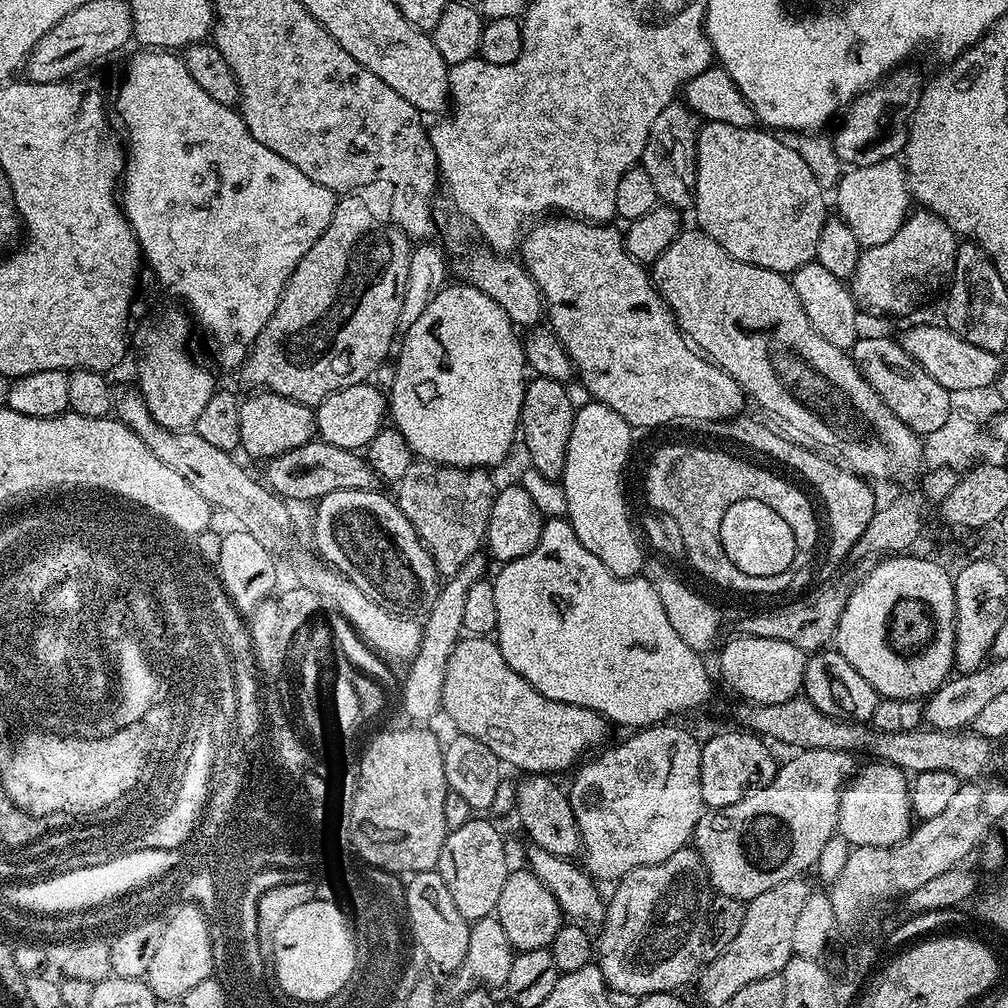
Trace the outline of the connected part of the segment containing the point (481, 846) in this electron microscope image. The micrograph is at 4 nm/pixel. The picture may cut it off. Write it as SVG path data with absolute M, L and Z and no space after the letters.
M479 818L468 820L466 826L451 829L444 839L438 871L442 882L446 882L446 890L450 890L450 895L454 897L462 918L475 922L493 915L510 871L508 852L504 849L499 830L490 821Z

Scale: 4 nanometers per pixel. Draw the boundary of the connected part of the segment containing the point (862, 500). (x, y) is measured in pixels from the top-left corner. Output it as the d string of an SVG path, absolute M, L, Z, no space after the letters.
M790 438L788 443L784 444L784 456L780 456L780 459L788 460L788 463L800 468L823 492L825 500L828 501L828 508L832 508L832 532L833 536L836 536L836 544L831 544L832 560L838 560L844 564L849 559L854 542L862 538L862 530L866 530L870 518L874 518L878 499L876 500L875 494L872 493L873 485L863 476L858 476L847 467L841 466L835 459L827 460L826 457L819 456L824 454L811 447L808 448L803 448L795 439Z

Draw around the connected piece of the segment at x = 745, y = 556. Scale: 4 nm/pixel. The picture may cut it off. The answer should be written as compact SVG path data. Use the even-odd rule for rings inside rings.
M742 503L736 504L724 518L722 547L726 550L727 557L734 562L735 566L750 575L782 575L791 569L798 553L794 542L793 532L786 524L785 519L765 505L765 503Z

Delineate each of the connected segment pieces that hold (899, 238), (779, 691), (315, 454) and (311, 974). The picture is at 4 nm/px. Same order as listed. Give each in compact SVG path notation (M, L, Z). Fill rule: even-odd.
M927 210L913 211L890 242L861 251L850 281L852 297L865 313L877 312L880 316L900 316L918 307L927 296L949 283L957 243L956 232L941 216Z
M736 634L736 637L720 652L720 672L724 680L740 695L741 701L750 704L781 704L797 699L804 686L806 653L801 648L790 646L790 642L778 642L778 638L758 638Z
M313 438L300 448L290 450L267 461L267 487L285 501L321 500L326 494L334 494L334 490L366 490L373 491L377 487L378 477L374 469L359 451L342 446L330 446L325 440Z
M313 898L305 899L303 901L302 905L297 907L296 910L291 910L290 914L287 914L286 918L283 918L282 922L276 923L275 928L271 929L270 936L272 936L272 960L271 960L271 956L270 956L270 968L271 968L271 971L272 971L272 968L274 971L276 971L276 980L277 981L275 980L275 983L278 985L278 988L279 988L278 983L280 983L280 988L282 991L285 992L286 995L293 996L293 998L296 1000L305 1000L305 1002L308 1003L308 1006L314 1006L314 1005L316 1005L316 1003L318 1003L319 1000L325 1000L326 998L330 998L334 994L338 994L338 990L342 990L342 986L346 986L346 982L350 978L350 974L354 974L354 962L356 961L356 943L354 942L354 938L352 937L352 929L350 927L349 917L346 915L343 907L341 907L341 905L339 903L332 903L330 901L318 901Z

